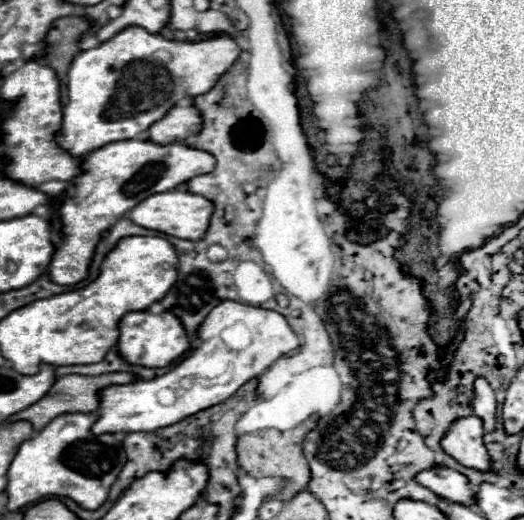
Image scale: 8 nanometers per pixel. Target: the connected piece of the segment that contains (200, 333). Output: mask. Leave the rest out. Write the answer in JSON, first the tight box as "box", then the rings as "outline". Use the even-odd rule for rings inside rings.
{"box":[91,300,299,434],"outline":[[[223,300],[217,308],[213,308],[213,312],[205,318],[205,324],[201,324],[201,328],[197,330],[197,338],[199,338],[199,344],[191,350],[191,354],[185,356],[183,362],[179,362],[167,374],[153,378],[153,380],[137,380],[131,384],[105,388],[105,392],[101,392],[101,396],[97,396],[97,400],[101,400],[101,408],[97,408],[97,420],[91,428],[91,432],[93,434],[153,432],[153,430],[177,424],[177,422],[181,422],[181,420],[185,420],[185,418],[189,418],[201,410],[207,410],[215,404],[225,402],[231,394],[235,394],[235,390],[239,390],[251,378],[259,376],[279,356],[293,354],[299,348],[297,334],[291,330],[287,320],[279,312],[259,308],[259,306],[241,304],[235,300]],[[161,392],[171,392],[171,394],[163,400],[163,398],[159,398]]]}

